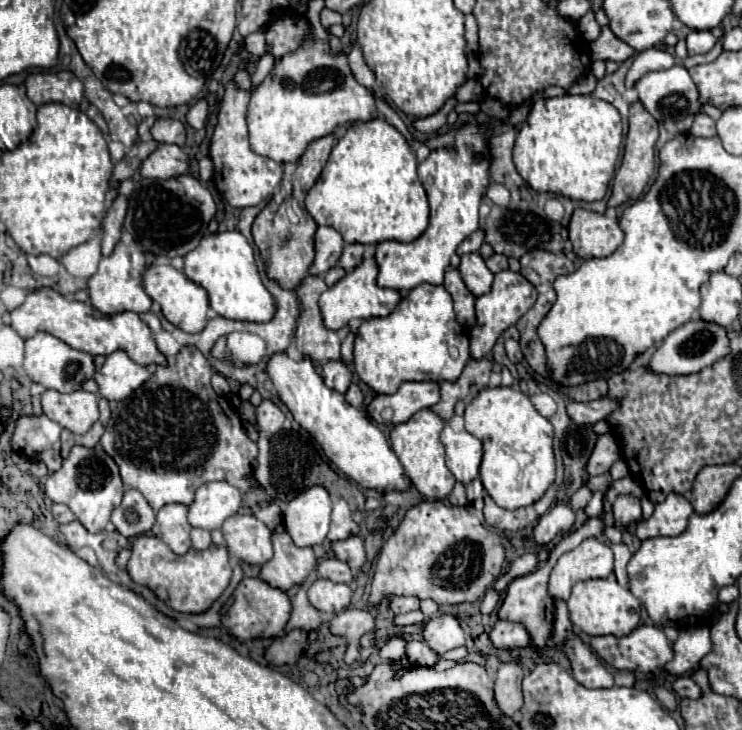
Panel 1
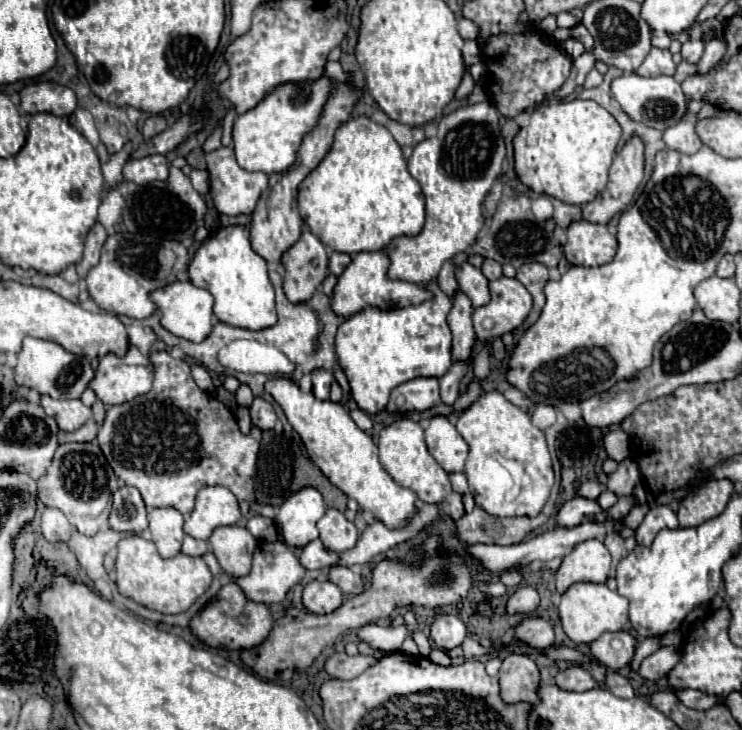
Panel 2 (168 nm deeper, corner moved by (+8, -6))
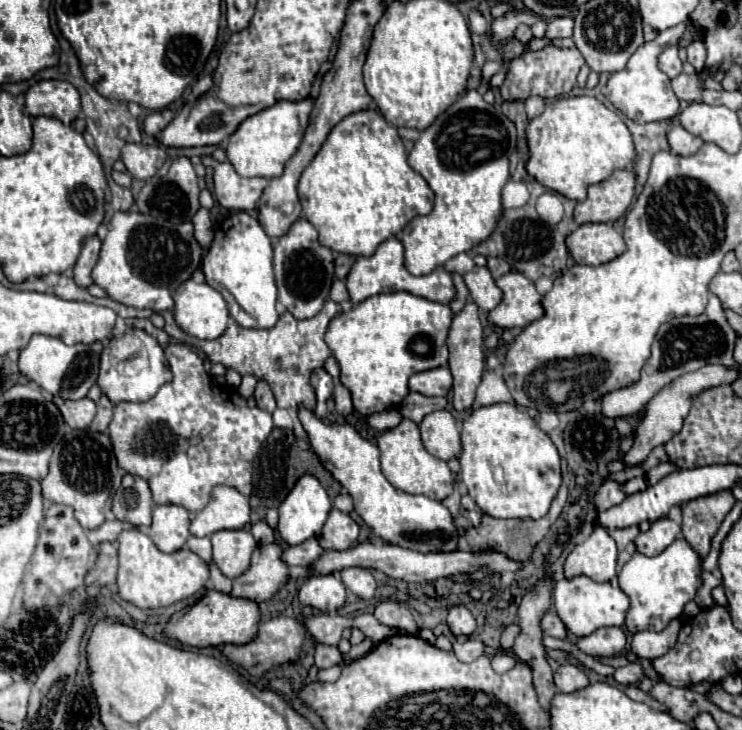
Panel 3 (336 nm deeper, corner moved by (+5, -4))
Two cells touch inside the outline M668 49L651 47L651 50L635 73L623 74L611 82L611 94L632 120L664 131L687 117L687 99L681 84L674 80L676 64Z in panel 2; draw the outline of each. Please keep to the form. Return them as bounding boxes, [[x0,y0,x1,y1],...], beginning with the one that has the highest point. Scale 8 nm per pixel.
[[635,47,677,77],[610,73,687,131]]

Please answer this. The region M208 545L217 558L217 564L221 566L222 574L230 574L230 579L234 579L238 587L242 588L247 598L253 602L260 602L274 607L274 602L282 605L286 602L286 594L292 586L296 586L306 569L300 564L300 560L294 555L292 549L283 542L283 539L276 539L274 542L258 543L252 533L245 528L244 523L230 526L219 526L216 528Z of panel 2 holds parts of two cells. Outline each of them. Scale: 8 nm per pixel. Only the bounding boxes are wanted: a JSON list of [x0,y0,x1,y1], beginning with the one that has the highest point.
[[208,523,258,578],[234,539,307,607]]

